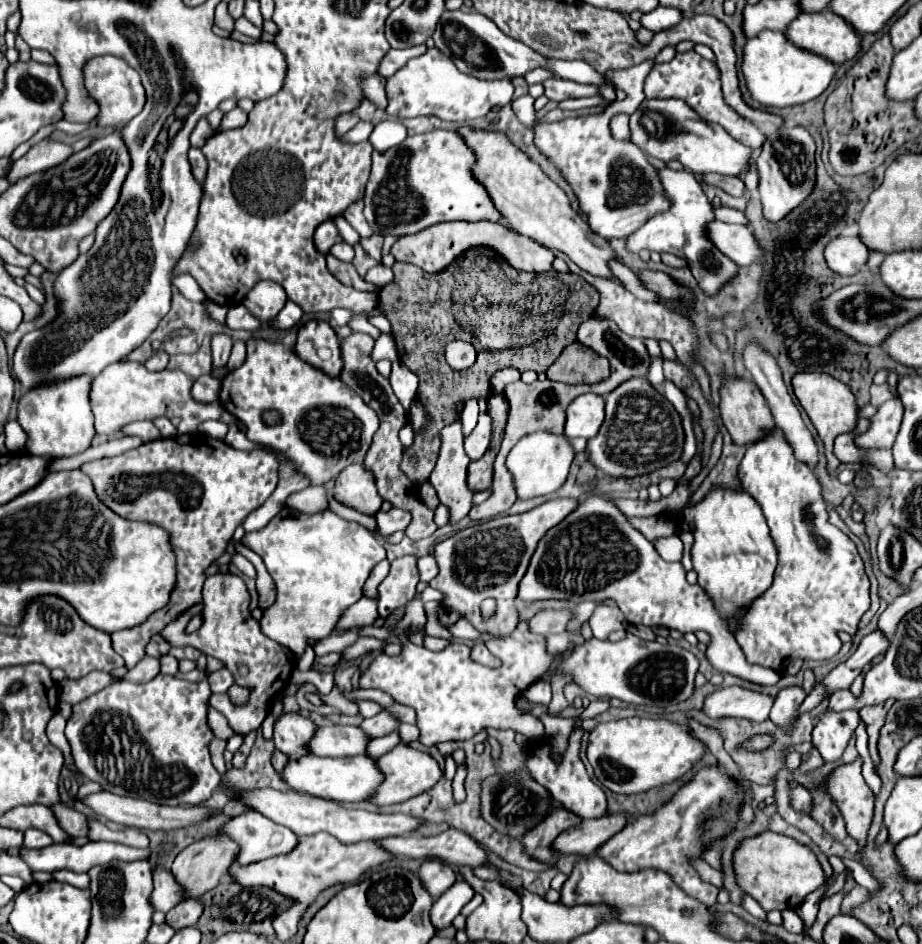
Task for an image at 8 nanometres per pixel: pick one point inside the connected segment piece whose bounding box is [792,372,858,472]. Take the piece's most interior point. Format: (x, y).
(832, 408)

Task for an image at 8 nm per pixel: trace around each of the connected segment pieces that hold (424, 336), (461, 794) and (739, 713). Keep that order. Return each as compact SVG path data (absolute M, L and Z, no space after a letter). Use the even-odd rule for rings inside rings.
M472 248L464 252L452 266L448 266L444 272L438 274L426 274L424 270L396 262L392 266L394 272L394 282L384 286L378 292L378 308L382 314L390 320L392 324L392 336L396 336L396 344L400 350L400 360L420 378L418 386L418 400L424 406L428 414L428 422L424 424L424 430L414 434L414 444L403 451L400 468L412 482L422 484L428 480L434 464L436 464L436 454L440 452L440 430L448 422L456 422L456 404L458 402L468 402L468 398L476 400L488 400L490 396L490 378L496 370L500 368L516 368L516 370L526 370L534 368L536 372L546 372L554 360L560 356L560 352L576 340L576 330L578 326L588 320L598 306L598 292L580 276L574 274L558 274L554 276L538 276L538 274L528 274L528 272L516 272L510 268L498 254L494 254L488 248ZM490 264L498 264L500 268L488 268ZM504 290L510 290L518 296L522 292L520 302L504 302ZM444 338L446 344L450 340L464 340L474 344L478 358L476 364L464 372L458 372L450 368L444 360ZM416 454L418 460L416 464L408 464L408 456Z
M463 762L457 766L456 774L453 778L452 788L453 796L456 802L463 802L466 799L466 792L464 789L464 781L467 776L467 766Z
M726 686L712 692L704 702L704 712L710 718L748 718L754 722L762 722L768 718L772 708L772 698L740 686Z

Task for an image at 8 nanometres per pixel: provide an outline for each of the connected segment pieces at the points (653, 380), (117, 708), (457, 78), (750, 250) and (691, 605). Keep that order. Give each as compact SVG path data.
M651 358L651 366L648 371L648 380L655 388L662 385L665 379L663 375L662 364L663 359Z
M158 674L146 684L116 682L84 698L72 708L72 716L66 722L66 738L72 746L76 768L88 780L102 784L104 790L118 796L136 796L168 806L206 802L220 786L220 774L212 766L208 752L208 746L214 738L208 726L210 694L212 692L208 688L208 682L196 684L176 676Z
M430 48L426 54L412 58L404 68L386 78L388 96L388 116L408 118L408 116L438 116L440 120L464 122L486 116L492 106L506 106L512 102L514 84L512 78L500 80L480 80L456 70L452 58L444 58L440 50Z
M712 220L706 226L706 234L708 240L716 248L720 248L724 256L732 258L738 266L748 266L762 260L762 250L758 248L752 230L746 226Z
M590 496L578 502L576 510L556 524L538 542L526 576L520 582L518 596L526 602L568 598L574 602L614 598L628 624L666 626L684 634L704 630L712 636L706 650L708 662L720 670L754 684L770 686L780 680L776 670L746 662L734 634L724 630L712 598L698 584L686 582L686 570L680 562L664 562L654 544L648 542L620 512L620 508L602 496Z

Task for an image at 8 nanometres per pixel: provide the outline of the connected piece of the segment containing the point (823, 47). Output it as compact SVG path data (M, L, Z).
M830 10L824 12L816 12L816 14L800 14L786 30L788 40L800 48L800 50L808 50L814 54L820 54L822 58L830 58L830 62L842 64L846 60L852 60L856 56L856 52L860 50L860 38L856 36L856 32L850 28L848 22L844 22L840 16L832 14Z

